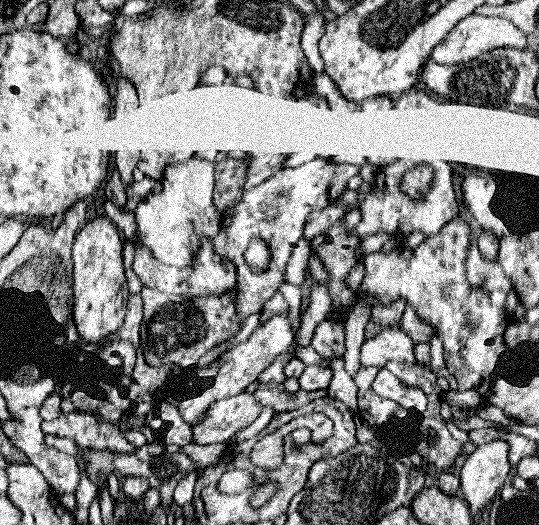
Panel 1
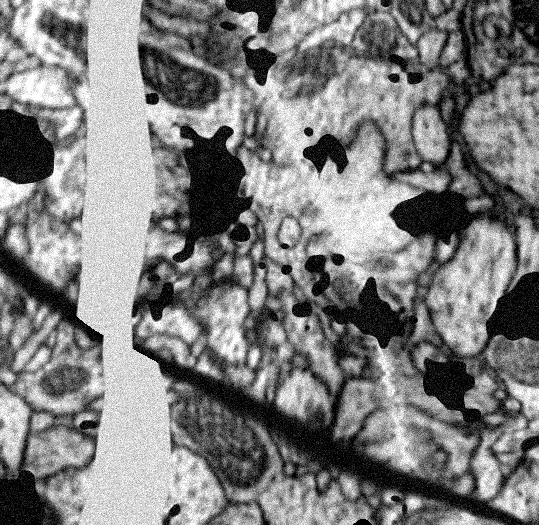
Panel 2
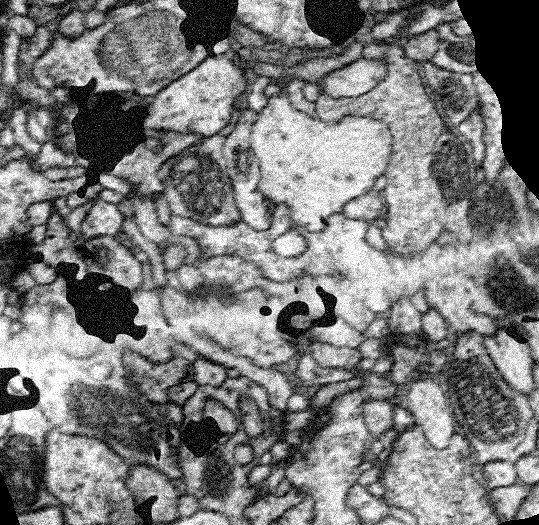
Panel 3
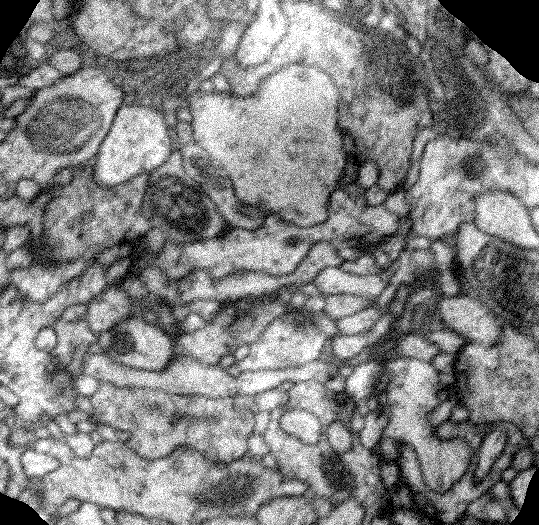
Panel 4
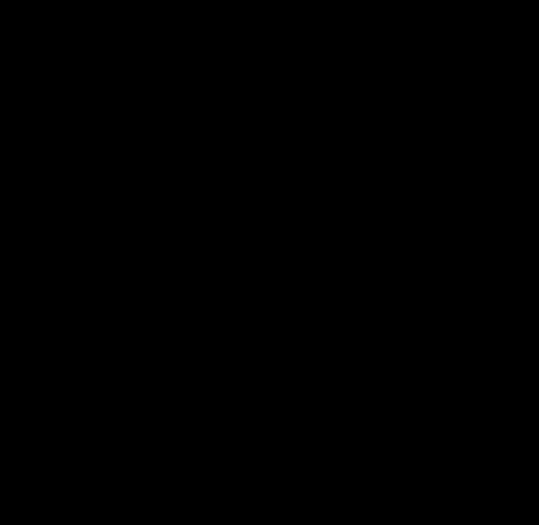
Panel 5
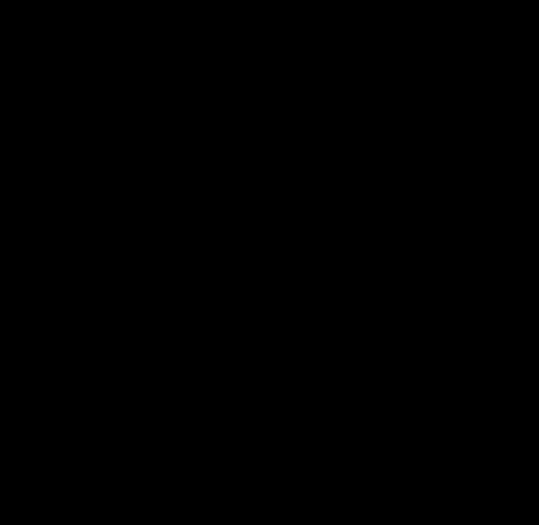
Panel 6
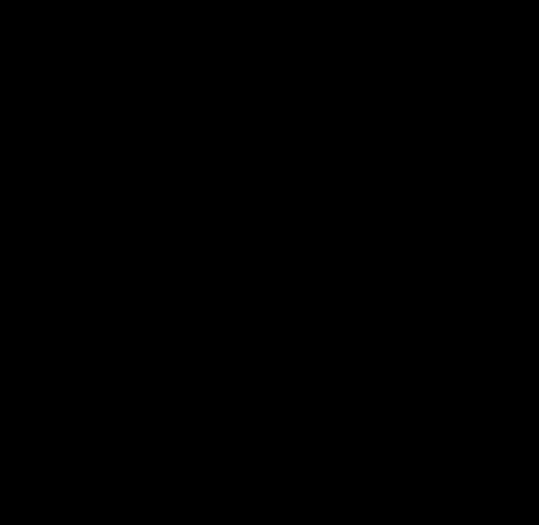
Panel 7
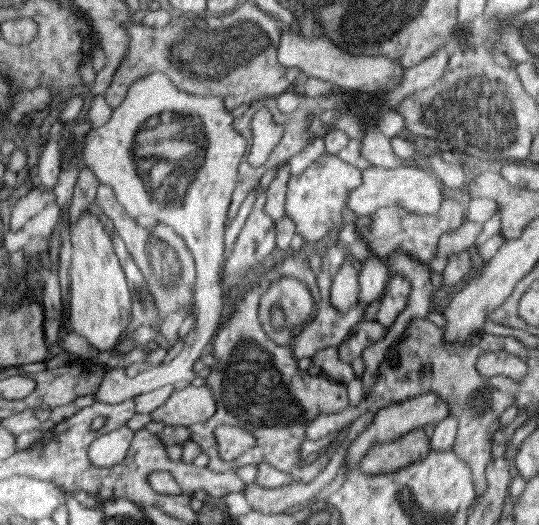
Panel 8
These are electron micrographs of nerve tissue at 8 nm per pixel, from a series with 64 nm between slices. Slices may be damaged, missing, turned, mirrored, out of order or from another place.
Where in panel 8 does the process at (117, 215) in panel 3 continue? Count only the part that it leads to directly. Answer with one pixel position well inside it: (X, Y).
(147, 402)

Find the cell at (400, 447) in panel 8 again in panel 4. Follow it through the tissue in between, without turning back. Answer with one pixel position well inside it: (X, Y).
(294, 516)

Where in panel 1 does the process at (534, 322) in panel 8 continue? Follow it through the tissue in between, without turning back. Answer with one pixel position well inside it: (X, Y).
(474, 350)

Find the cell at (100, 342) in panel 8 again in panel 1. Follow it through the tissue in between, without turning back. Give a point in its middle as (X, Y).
(98, 258)

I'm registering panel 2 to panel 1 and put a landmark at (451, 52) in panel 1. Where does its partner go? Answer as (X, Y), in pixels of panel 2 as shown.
(48, 103)

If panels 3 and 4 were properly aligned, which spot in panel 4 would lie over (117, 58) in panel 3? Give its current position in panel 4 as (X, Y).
(52, 145)

